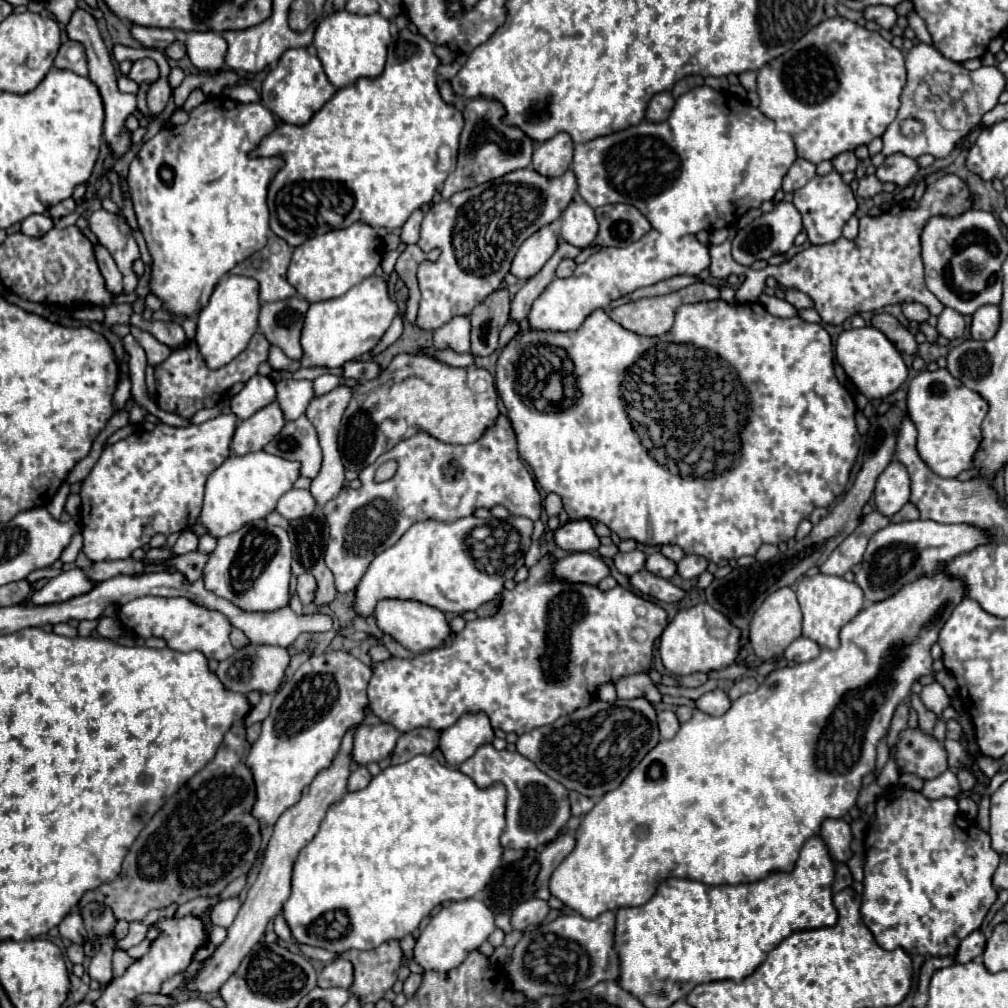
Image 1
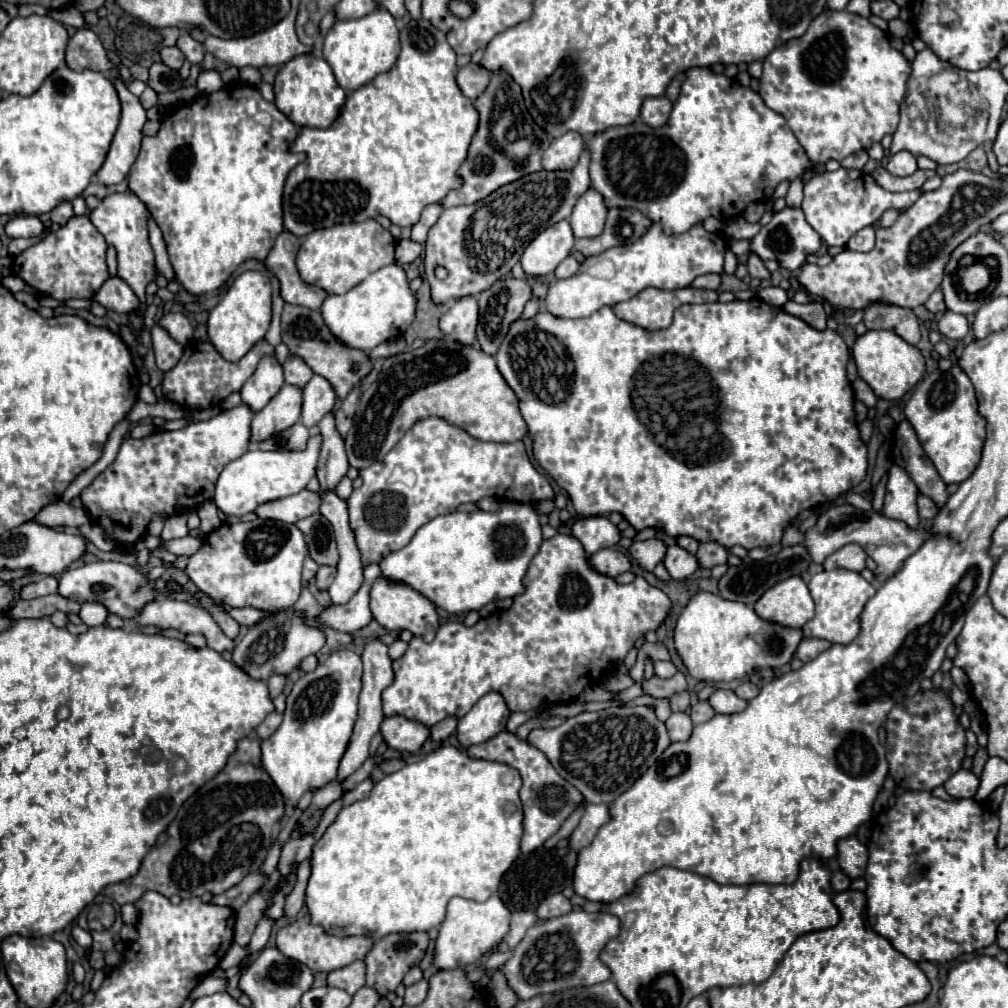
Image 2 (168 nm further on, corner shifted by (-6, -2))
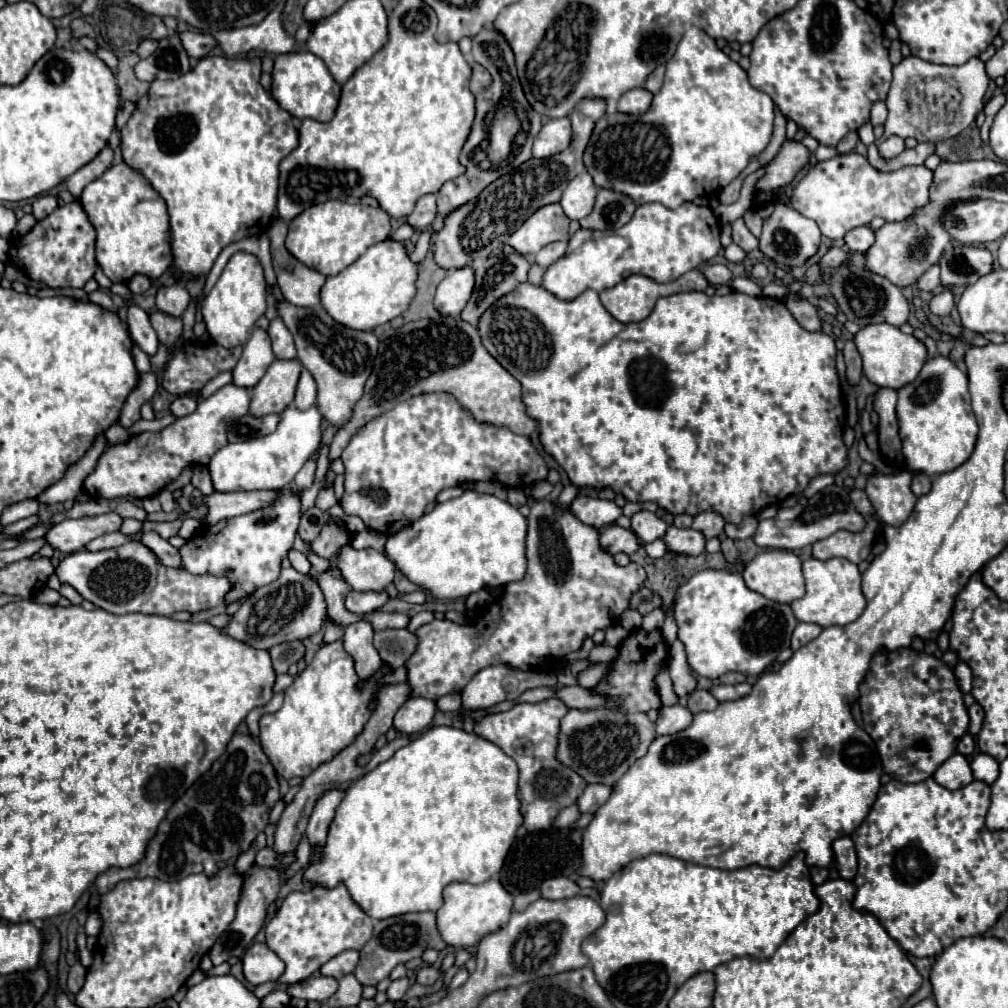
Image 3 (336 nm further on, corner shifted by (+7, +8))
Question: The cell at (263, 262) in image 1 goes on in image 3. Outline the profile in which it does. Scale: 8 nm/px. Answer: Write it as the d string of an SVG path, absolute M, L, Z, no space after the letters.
M278 219L268 231L278 287L288 303L298 307L314 307L320 303L320 287L324 285L326 277L314 269L308 269L286 251L286 233L288 225L282 219Z

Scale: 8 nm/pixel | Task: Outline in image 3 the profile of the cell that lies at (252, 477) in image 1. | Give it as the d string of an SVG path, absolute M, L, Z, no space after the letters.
M312 405L306 411L286 409L282 413L278 429L272 435L244 443L228 443L220 451L216 451L208 463L214 491L234 493L234 491L288 487L294 481L294 475L320 447L320 435L322 435L320 423L322 423L322 415L316 409L316 405Z

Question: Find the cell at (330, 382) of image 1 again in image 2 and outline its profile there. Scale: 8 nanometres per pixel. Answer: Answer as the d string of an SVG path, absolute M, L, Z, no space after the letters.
M313 375L311 381L303 387L301 423L309 429L317 427L317 423L323 419L323 415L333 411L335 401L337 401L337 395L335 395L331 383L321 375Z

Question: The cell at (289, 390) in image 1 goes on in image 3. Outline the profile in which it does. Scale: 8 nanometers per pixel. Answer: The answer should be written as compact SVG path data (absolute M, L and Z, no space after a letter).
M276 317L276 319L270 323L268 335L270 335L270 339L272 339L272 351L274 351L276 359L296 359L296 347L294 347L292 335L290 335L290 331L284 327L282 319Z

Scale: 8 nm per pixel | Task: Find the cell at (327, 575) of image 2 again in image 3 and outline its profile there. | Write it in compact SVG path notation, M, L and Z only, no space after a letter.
M326 523L324 529L322 529L322 533L318 535L318 539L310 545L310 549L312 549L318 557L322 557L322 559L330 559L330 557L336 553L336 549L338 549L340 545L346 545L348 541L350 541L350 539L348 539L348 535L346 535L342 529Z

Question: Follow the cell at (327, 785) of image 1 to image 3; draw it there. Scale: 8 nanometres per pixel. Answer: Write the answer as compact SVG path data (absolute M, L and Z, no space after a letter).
M358 621L346 627L344 633L344 649L352 655L356 673L362 683L366 683L372 675L382 669L382 659L372 645L372 627L366 621Z

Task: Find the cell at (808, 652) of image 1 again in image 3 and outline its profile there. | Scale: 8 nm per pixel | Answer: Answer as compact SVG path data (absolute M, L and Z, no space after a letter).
M798 623L796 629L794 629L794 633L792 633L792 639L790 639L790 641L792 641L792 643L790 643L792 651L796 651L796 649L800 649L802 645L810 643L814 637L820 635L820 631L822 631L820 625L814 625L814 623Z

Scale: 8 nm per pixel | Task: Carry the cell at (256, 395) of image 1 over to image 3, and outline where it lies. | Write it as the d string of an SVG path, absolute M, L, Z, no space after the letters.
M254 329L252 337L244 345L244 353L242 353L238 365L232 371L232 375L234 375L232 383L238 387L244 387L244 389L252 389L264 377L266 369L272 365L274 359L276 357L272 353L268 333L262 329Z

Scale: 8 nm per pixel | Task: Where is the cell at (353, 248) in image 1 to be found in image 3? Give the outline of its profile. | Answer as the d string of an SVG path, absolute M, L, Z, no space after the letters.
M326 201L322 205L312 205L308 207L304 213L300 213L298 217L294 217L290 221L290 229L288 229L288 237L286 237L286 249L304 265L308 265L310 269L320 271L322 275L328 271L330 275L340 273L344 267L348 267L350 263L354 263L364 249L368 249L370 245L376 245L384 239L388 239L390 235L390 217L386 215L386 211L382 209L372 209L368 205L350 205L344 201Z

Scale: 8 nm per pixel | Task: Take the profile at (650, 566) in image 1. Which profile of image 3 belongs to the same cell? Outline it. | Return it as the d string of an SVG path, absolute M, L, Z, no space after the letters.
M674 525L668 527L662 541L666 543L668 551L674 551L680 555L690 555L690 557L698 557L700 553L704 553L704 545L706 545L706 539L702 533L698 533L694 529L678 529Z

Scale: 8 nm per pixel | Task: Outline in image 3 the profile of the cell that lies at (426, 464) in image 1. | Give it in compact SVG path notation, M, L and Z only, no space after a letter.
M426 393L402 401L392 411L366 423L350 441L342 453L346 479L344 497L340 501L344 515L358 515L366 527L382 535L398 533L404 527L392 527L396 523L412 523L422 517L426 505L436 499L442 489L472 483L472 481L502 481L508 487L528 487L532 483L544 481L548 467L542 455L532 447L528 437L516 435L504 427L494 427L486 423L476 423L470 413L466 413L458 401L448 393Z

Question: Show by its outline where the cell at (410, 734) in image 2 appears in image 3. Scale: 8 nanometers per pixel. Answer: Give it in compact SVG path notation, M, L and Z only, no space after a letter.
M408 699L394 715L394 729L404 735L422 733L436 713L436 703L428 699Z

